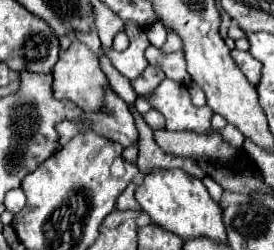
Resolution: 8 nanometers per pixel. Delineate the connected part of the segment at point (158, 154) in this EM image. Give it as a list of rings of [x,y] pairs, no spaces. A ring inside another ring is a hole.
[[[135,106],[130,109],[134,120],[136,120],[136,128],[138,128],[138,134],[140,134],[140,142],[138,142],[138,148],[140,148],[140,154],[138,154],[138,168],[140,172],[150,172],[152,168],[180,168],[184,172],[188,172],[190,176],[196,176],[196,178],[206,178],[208,174],[198,166],[194,164],[194,160],[190,158],[178,158],[178,156],[168,156],[164,154],[160,148],[156,148],[154,144],[154,134],[150,130],[150,126],[144,122],[142,114],[138,114]]]

